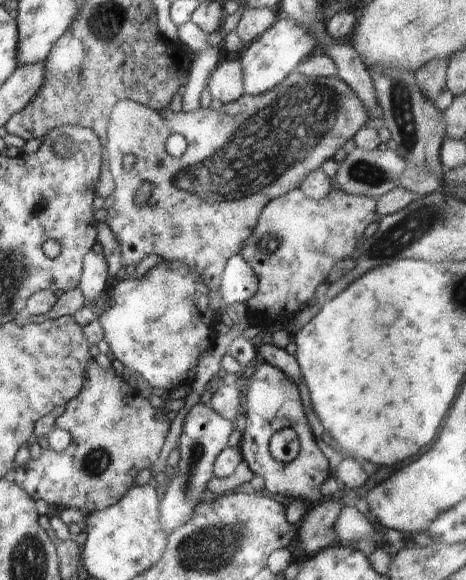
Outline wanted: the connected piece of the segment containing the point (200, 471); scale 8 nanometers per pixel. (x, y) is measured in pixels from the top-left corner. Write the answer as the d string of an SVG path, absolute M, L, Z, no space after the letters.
M197 403L185 417L180 444L180 461L174 469L169 488L159 504L161 527L169 535L176 527L186 522L193 514L194 507L208 498L206 484L215 476L213 464L218 455L227 447L228 438L235 428L235 423L220 416L208 403Z

